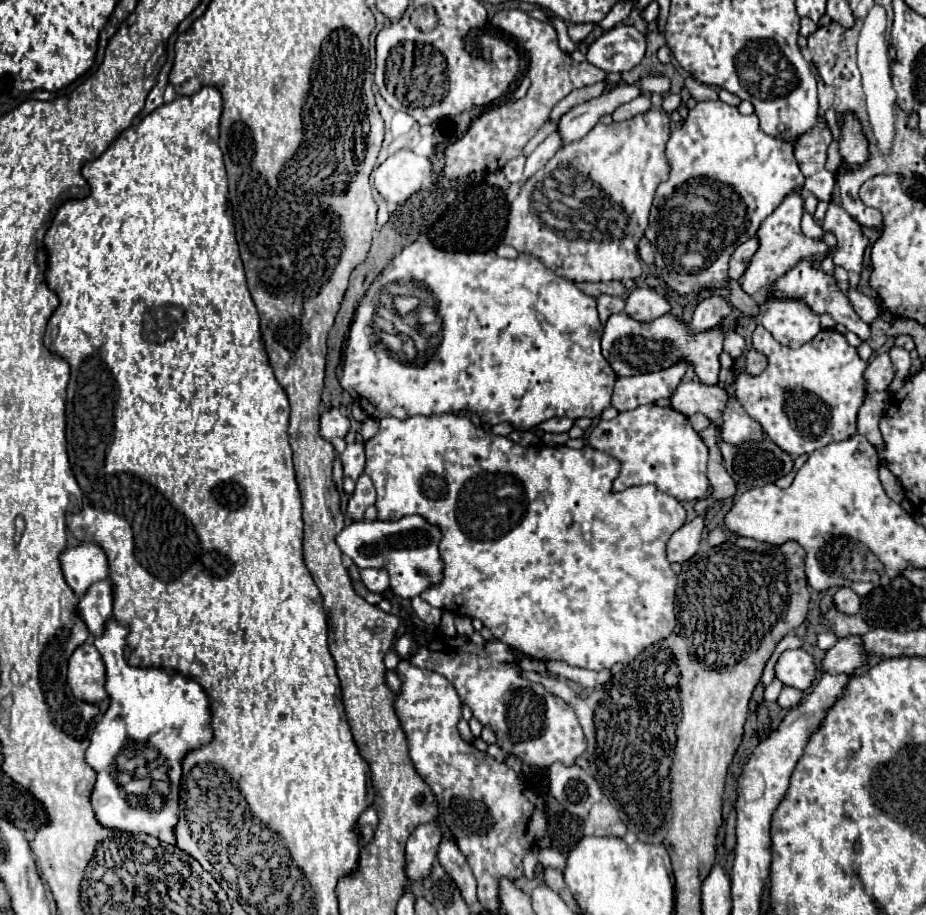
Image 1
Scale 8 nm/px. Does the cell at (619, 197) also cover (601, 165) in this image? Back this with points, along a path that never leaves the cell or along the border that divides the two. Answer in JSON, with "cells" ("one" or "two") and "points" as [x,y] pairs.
{"cells":"one","points":[[615,181]]}

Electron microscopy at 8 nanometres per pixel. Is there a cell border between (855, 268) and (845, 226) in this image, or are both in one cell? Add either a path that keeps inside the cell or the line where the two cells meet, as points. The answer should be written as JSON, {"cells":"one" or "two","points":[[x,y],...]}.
{"cells":"one","points":[[857,235]]}

